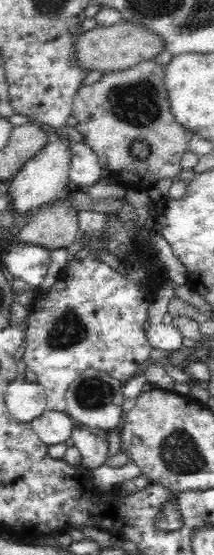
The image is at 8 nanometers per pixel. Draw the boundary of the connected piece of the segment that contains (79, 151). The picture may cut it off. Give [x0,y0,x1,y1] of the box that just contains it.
[52,133,101,185]

